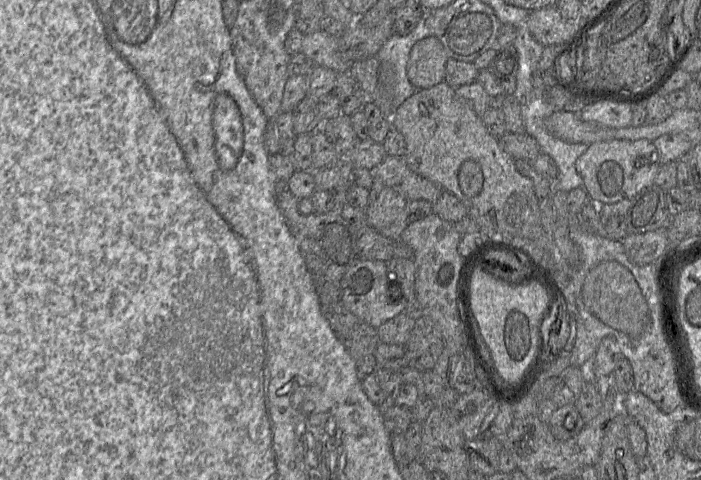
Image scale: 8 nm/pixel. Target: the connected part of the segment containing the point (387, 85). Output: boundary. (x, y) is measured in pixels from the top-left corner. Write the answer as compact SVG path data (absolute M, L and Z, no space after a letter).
M425 15L416 27L407 35L393 33L377 53L380 62L379 85L391 93L394 111L418 89L414 87L407 76L407 63L414 44L431 36L431 30L426 24Z

